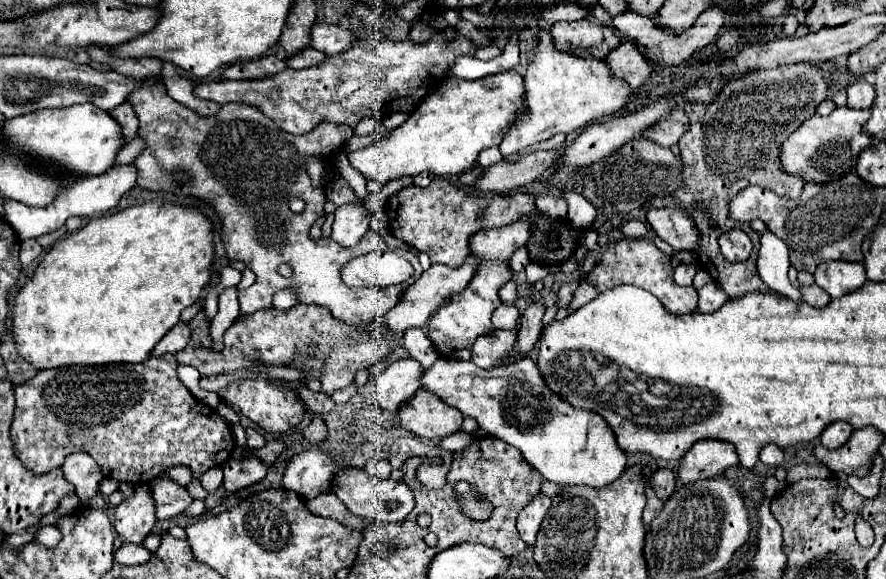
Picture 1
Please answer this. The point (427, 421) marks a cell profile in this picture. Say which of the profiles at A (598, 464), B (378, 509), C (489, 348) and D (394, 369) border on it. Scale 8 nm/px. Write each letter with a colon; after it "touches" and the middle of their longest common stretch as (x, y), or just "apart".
A: touches (442, 400)
B: apart
C: apart
D: touches (407, 401)

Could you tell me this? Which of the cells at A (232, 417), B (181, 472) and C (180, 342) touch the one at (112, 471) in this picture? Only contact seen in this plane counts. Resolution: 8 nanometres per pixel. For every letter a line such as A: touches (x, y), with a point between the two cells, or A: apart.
A: touches (222, 417)
B: touches (186, 466)
C: touches (163, 355)

